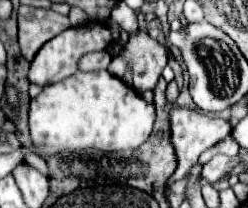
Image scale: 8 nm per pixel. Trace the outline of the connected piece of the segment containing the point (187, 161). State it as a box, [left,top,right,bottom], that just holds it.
[166,81,232,185]

